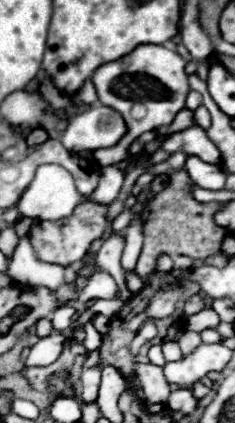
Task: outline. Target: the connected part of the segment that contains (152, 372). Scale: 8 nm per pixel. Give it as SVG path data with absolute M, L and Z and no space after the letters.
M138 365L136 367L136 376L144 382L146 389L146 401L148 403L158 403L158 401L166 401L170 387L168 381L164 379L164 373L160 367L156 365Z

